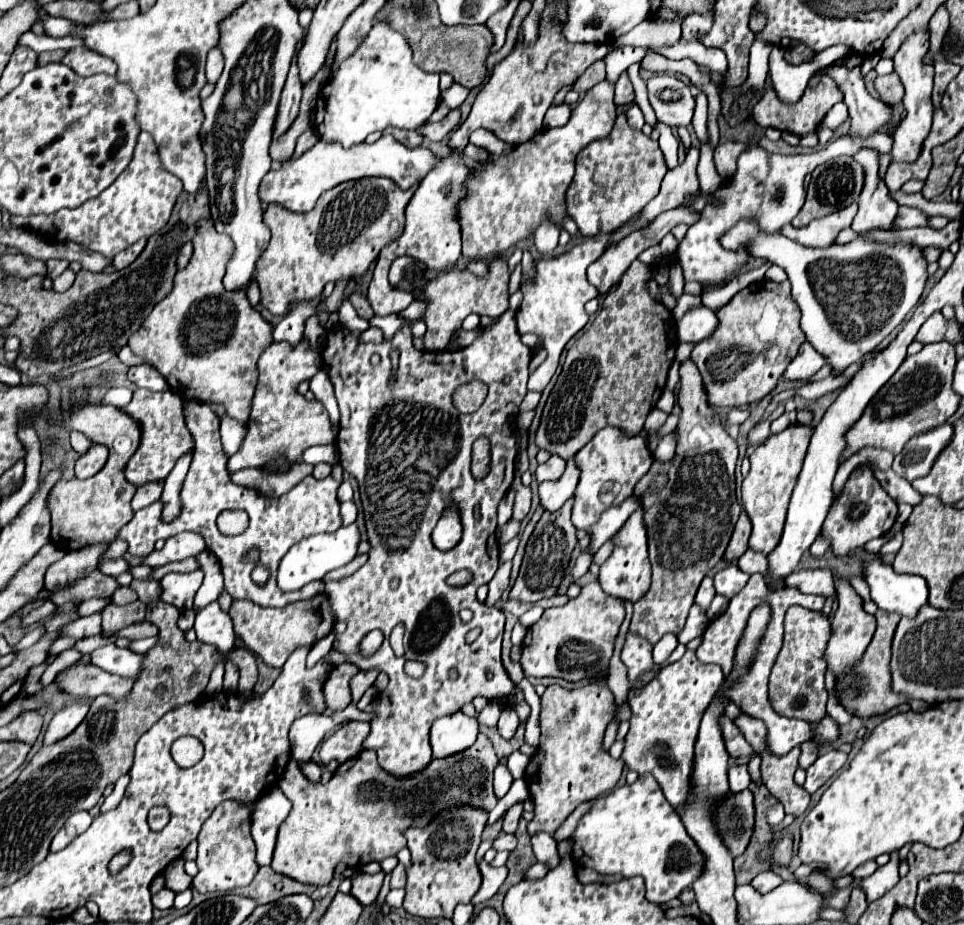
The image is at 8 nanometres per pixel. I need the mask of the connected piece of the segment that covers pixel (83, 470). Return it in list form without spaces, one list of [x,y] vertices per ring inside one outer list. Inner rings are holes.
[[[92,445],[80,459],[76,461],[76,477],[78,479],[88,479],[96,475],[108,459],[108,449],[104,445]]]

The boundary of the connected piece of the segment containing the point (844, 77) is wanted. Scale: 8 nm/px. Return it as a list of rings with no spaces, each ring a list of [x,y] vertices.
[[[830,65],[826,67],[826,73],[838,81],[844,93],[844,103],[848,105],[852,119],[852,137],[870,137],[890,123],[890,107],[880,99],[870,97],[860,77],[860,67],[846,69],[842,65]]]

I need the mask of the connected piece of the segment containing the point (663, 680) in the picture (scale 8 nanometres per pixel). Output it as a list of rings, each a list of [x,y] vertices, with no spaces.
[[[686,651],[680,661],[664,667],[646,687],[630,689],[632,717],[622,759],[640,775],[652,773],[672,807],[678,807],[688,799],[700,717],[710,705],[722,679],[724,673],[718,665],[700,663],[694,651]]]

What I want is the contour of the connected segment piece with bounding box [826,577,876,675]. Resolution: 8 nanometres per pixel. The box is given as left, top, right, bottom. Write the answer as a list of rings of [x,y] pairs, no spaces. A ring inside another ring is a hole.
[[[834,577],[834,587],[836,587],[836,595],[838,595],[838,619],[832,621],[832,637],[830,637],[828,649],[826,649],[826,663],[834,675],[842,675],[842,671],[846,667],[852,667],[854,663],[858,663],[864,649],[870,645],[874,629],[876,629],[876,619],[874,619],[874,615],[864,613],[860,595],[850,587],[850,583],[846,579]]]

